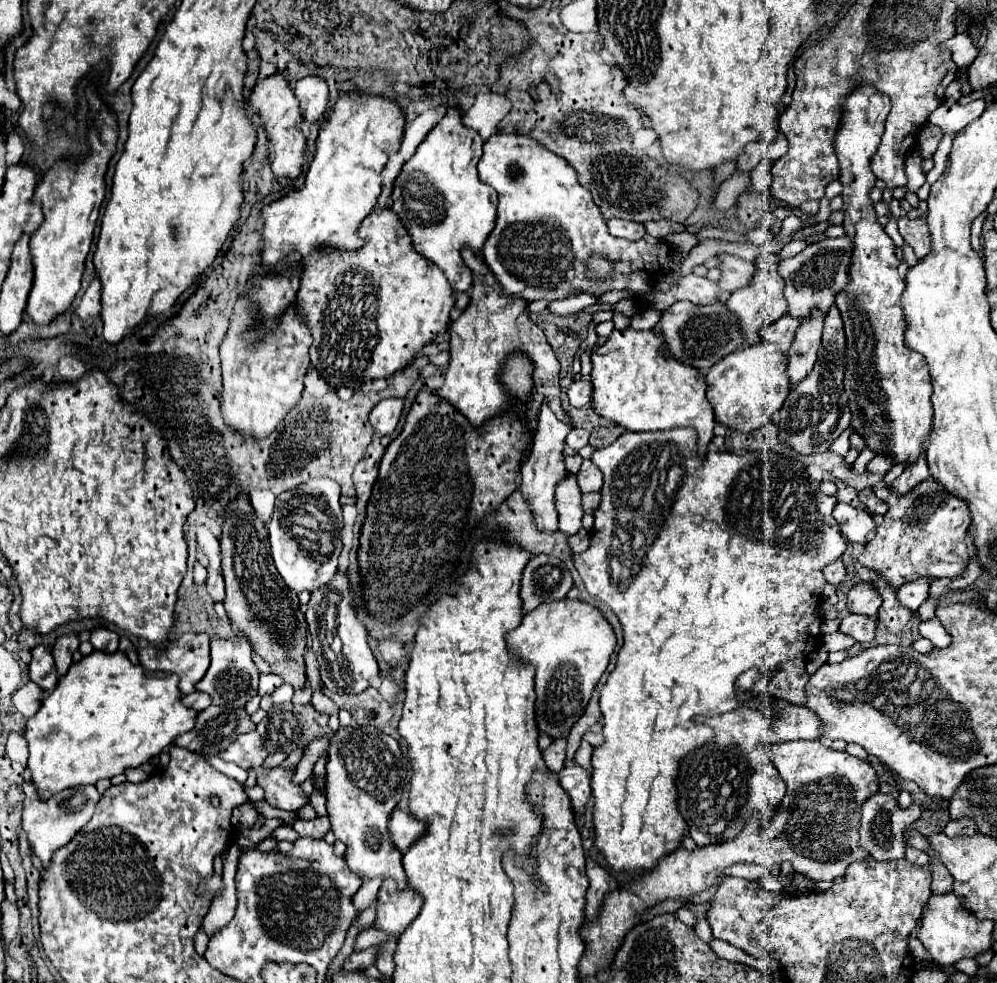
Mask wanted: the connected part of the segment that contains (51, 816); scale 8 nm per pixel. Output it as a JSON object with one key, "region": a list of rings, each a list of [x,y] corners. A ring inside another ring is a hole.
{"region":[[[31,781],[23,783],[23,791],[25,791],[23,829],[27,833],[31,851],[47,867],[49,861],[51,861],[51,855],[55,853],[55,849],[69,843],[73,839],[73,835],[91,819],[91,815],[95,811],[95,805],[97,805],[101,795],[97,793],[95,785],[87,785],[87,787],[79,787],[79,789],[65,789],[63,793],[57,793],[55,797],[47,799],[47,801],[41,801],[39,795],[35,793],[35,785],[31,785]]]}

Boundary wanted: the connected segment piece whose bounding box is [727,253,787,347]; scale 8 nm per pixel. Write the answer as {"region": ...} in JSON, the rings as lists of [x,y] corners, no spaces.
{"region":[[[767,253],[767,255],[761,255],[757,259],[757,271],[751,279],[749,285],[745,285],[743,289],[737,289],[737,293],[731,293],[729,301],[727,301],[727,307],[739,317],[741,321],[741,329],[743,329],[743,335],[745,335],[745,347],[755,343],[759,339],[759,331],[771,323],[771,321],[777,321],[779,317],[783,317],[787,313],[787,301],[783,297],[783,289],[785,289],[785,281],[783,277],[779,275],[777,271],[777,265],[779,265],[781,257],[777,253]]]}

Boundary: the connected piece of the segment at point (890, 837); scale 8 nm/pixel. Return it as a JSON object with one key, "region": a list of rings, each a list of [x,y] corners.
{"region":[[[885,771],[881,777],[877,777],[877,785],[887,783],[891,787],[891,793],[881,793],[879,789],[875,791],[875,795],[871,795],[863,805],[861,805],[861,825],[859,825],[859,845],[863,845],[863,849],[867,849],[867,853],[875,859],[875,861],[891,861],[891,859],[901,859],[905,853],[905,843],[903,843],[903,833],[909,825],[913,825],[919,817],[921,817],[921,807],[913,805],[913,807],[899,807],[899,793],[901,793],[901,785],[895,781],[891,771]]]}

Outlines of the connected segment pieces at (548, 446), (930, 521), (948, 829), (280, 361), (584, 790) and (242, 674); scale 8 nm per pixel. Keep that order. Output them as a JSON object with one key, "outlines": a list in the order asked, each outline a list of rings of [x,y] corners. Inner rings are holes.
{"outlines":[[[[547,403],[541,405],[541,413],[539,413],[539,425],[537,425],[537,433],[535,433],[535,441],[533,441],[533,451],[529,455],[529,459],[523,463],[521,467],[521,491],[523,495],[529,499],[531,509],[535,513],[535,523],[539,529],[547,529],[547,531],[557,531],[557,509],[555,509],[555,487],[557,483],[567,475],[565,469],[565,437],[569,435],[573,427],[569,423],[563,423],[555,417],[555,413],[549,409]]],[[[931,477],[905,495],[893,493],[889,487],[877,487],[875,493],[879,499],[887,501],[889,511],[883,515],[883,523],[877,527],[875,537],[859,555],[859,563],[881,571],[895,589],[923,575],[957,577],[965,569],[969,561],[967,529],[971,517],[963,499],[951,497],[951,493]],[[945,567],[949,571],[945,571]]],[[[961,817],[957,821],[949,821],[943,829],[949,837],[955,837],[955,835],[973,835],[977,829],[975,829],[975,823],[971,821],[971,817]]],[[[239,297],[229,319],[227,337],[221,343],[221,367],[223,367],[221,411],[227,425],[231,425],[243,437],[251,435],[265,437],[301,399],[303,377],[309,367],[309,347],[313,337],[303,317],[299,317],[293,301],[287,313],[283,313],[283,319],[279,317],[279,329],[275,329],[275,333],[267,333],[267,341],[263,341],[263,345],[247,349],[247,345],[239,341],[239,333],[243,333],[243,329],[247,329],[247,321],[251,321],[245,309],[247,301]]],[[[577,763],[563,767],[559,771],[559,783],[561,787],[567,791],[567,795],[571,797],[571,805],[573,805],[573,813],[581,815],[585,811],[585,805],[591,797],[591,775],[579,767]]],[[[239,633],[233,639],[211,639],[211,665],[205,677],[195,685],[199,691],[205,691],[213,697],[213,705],[227,705],[227,707],[243,707],[251,697],[257,695],[259,685],[259,671],[251,659],[253,649],[251,643]]]]}

